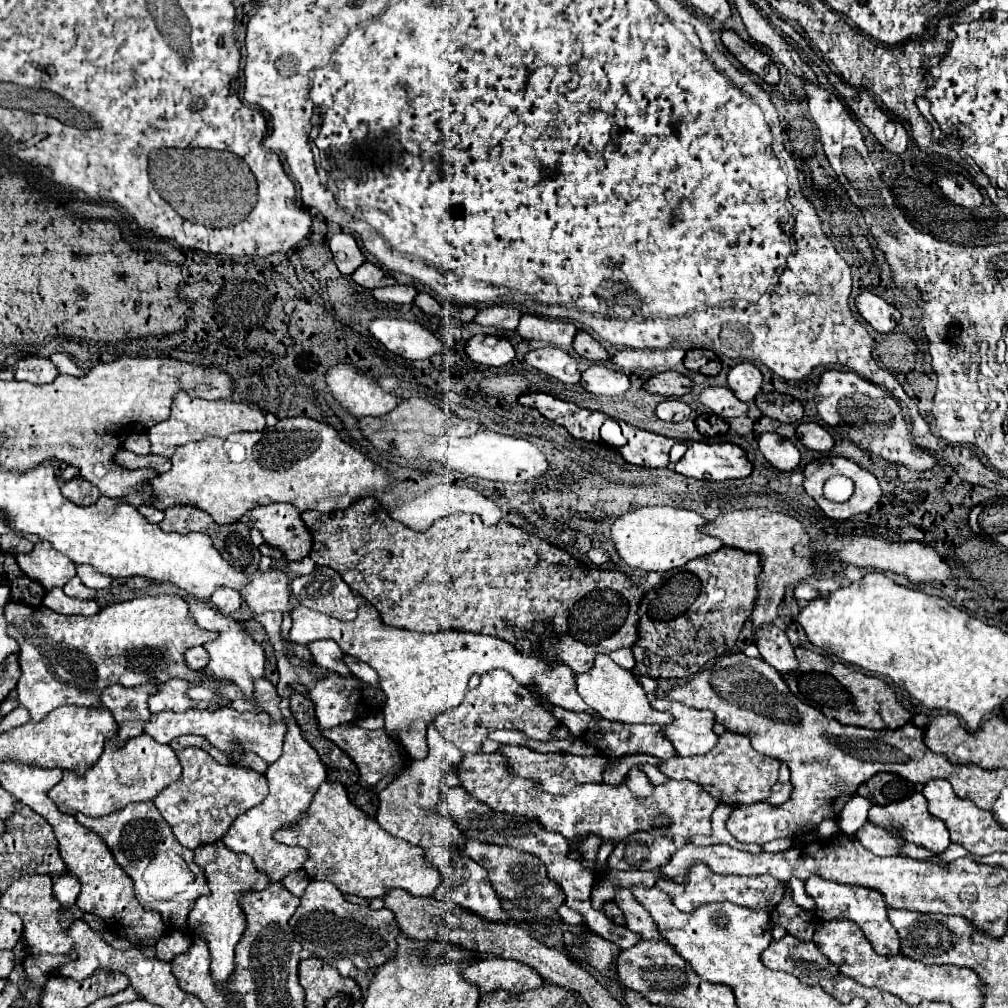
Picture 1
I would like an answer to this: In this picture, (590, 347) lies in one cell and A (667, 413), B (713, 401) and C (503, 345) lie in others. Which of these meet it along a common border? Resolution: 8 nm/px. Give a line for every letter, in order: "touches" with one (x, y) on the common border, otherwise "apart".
A: apart
B: apart
C: apart

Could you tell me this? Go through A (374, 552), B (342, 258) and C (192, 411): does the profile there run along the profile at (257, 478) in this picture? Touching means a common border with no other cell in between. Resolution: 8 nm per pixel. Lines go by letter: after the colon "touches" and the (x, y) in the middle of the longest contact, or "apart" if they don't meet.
A: touches (334, 510)
B: apart
C: touches (216, 436)

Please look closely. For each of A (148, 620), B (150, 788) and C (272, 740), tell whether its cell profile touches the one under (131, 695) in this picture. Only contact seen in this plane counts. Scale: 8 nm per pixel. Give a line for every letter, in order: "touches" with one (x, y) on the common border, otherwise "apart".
A: touches (125, 686)
B: touches (126, 742)
C: touches (146, 723)

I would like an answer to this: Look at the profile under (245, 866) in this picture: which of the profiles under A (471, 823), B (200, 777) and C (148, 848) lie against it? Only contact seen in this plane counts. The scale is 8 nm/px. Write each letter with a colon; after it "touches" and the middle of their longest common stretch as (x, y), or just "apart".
A: apart
B: touches (206, 843)
C: touches (206, 883)

